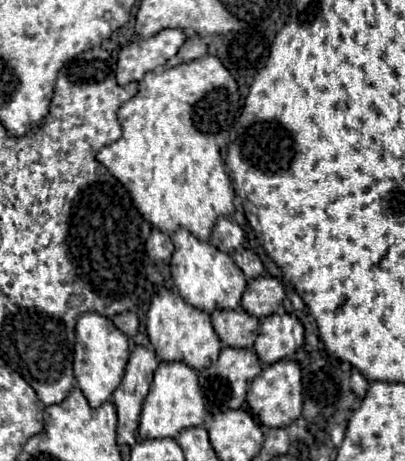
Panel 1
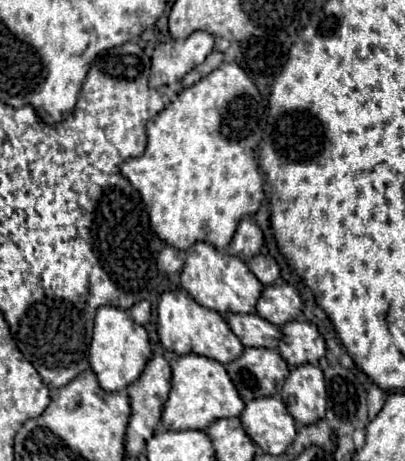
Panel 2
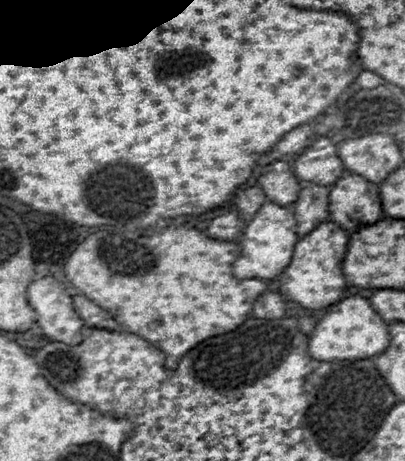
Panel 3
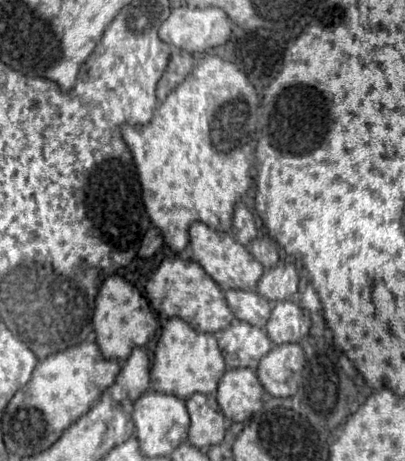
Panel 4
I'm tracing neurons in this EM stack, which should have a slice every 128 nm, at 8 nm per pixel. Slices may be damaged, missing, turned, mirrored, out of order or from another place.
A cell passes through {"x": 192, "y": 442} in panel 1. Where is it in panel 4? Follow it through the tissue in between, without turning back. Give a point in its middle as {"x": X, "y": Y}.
{"x": 208, "y": 427}

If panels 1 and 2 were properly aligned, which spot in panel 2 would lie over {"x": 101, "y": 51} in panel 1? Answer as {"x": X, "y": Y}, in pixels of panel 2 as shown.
{"x": 132, "y": 47}

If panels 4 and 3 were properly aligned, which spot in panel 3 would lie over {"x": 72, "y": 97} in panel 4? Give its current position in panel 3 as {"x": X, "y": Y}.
{"x": 138, "y": 421}

